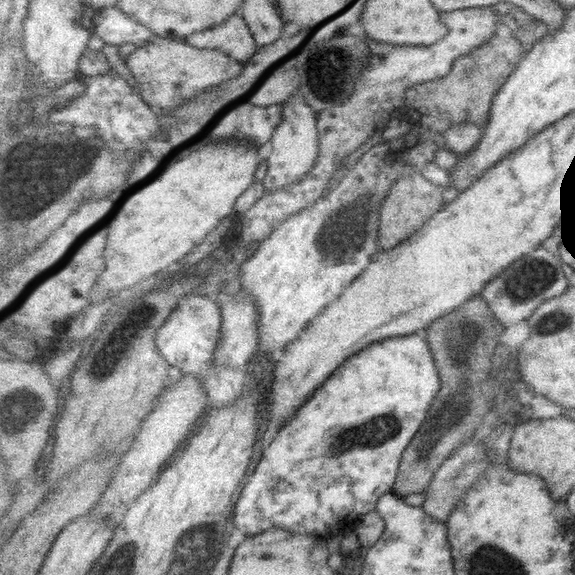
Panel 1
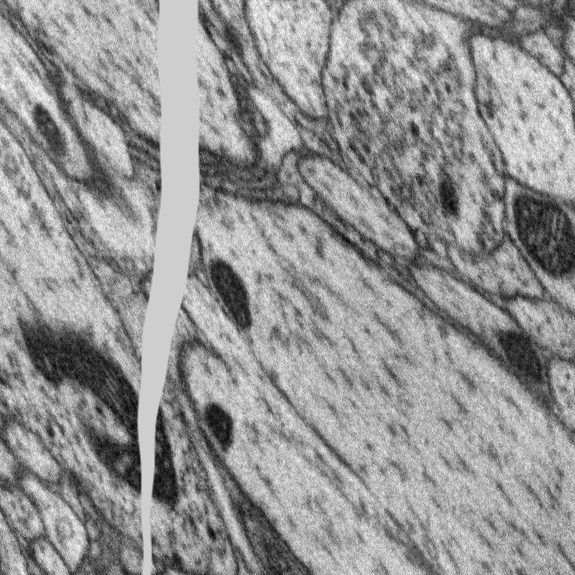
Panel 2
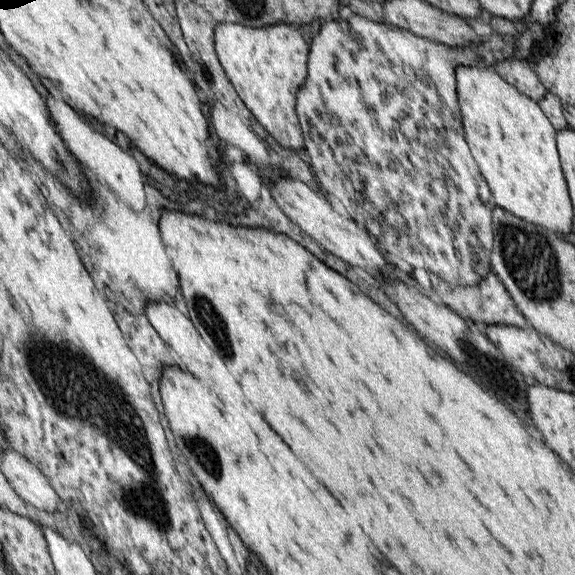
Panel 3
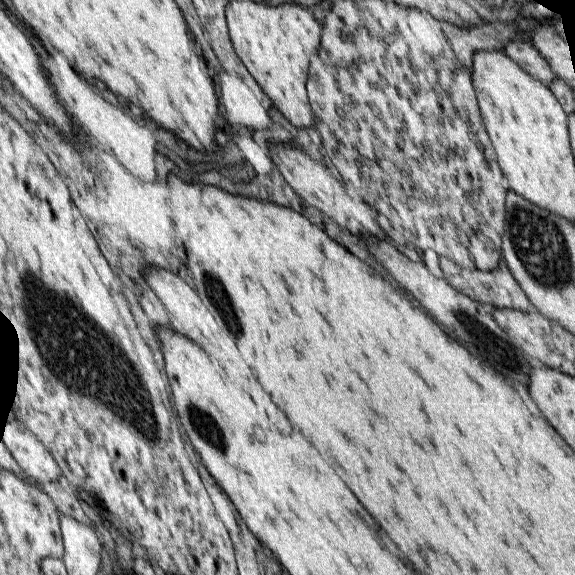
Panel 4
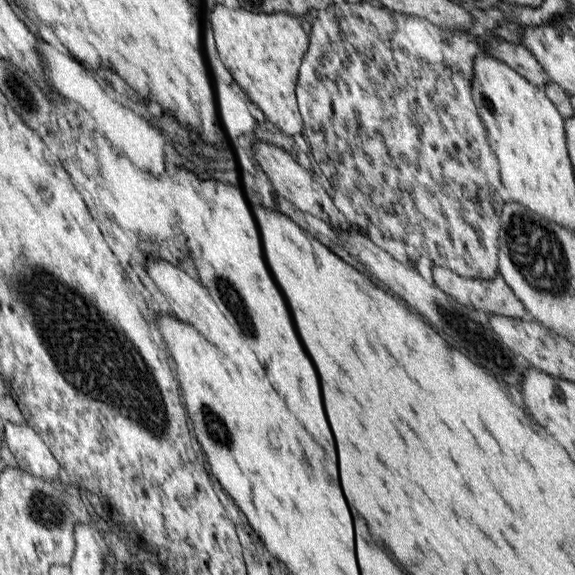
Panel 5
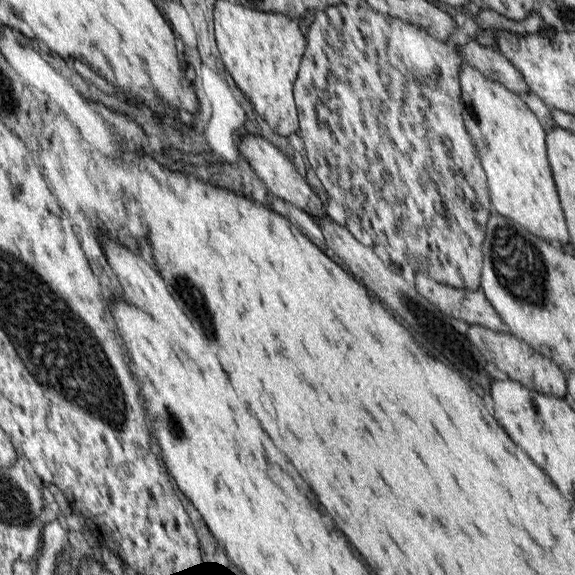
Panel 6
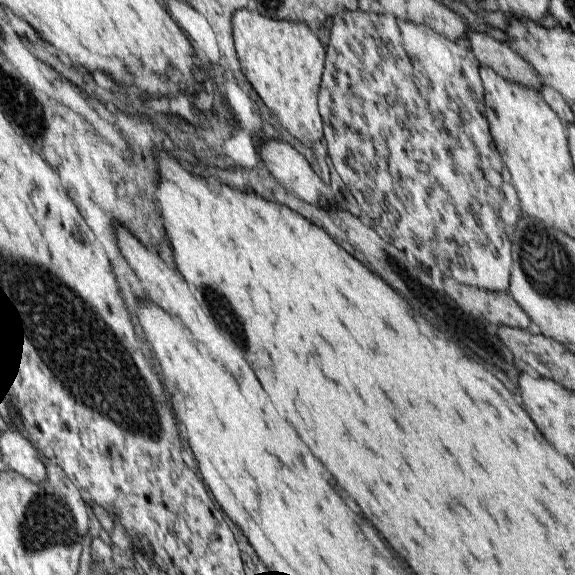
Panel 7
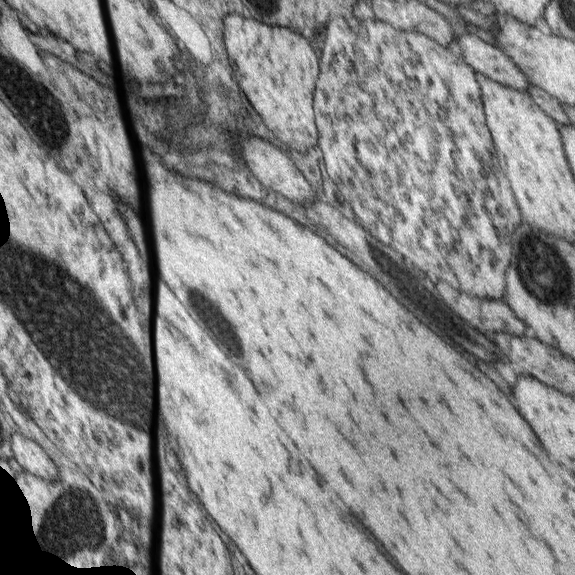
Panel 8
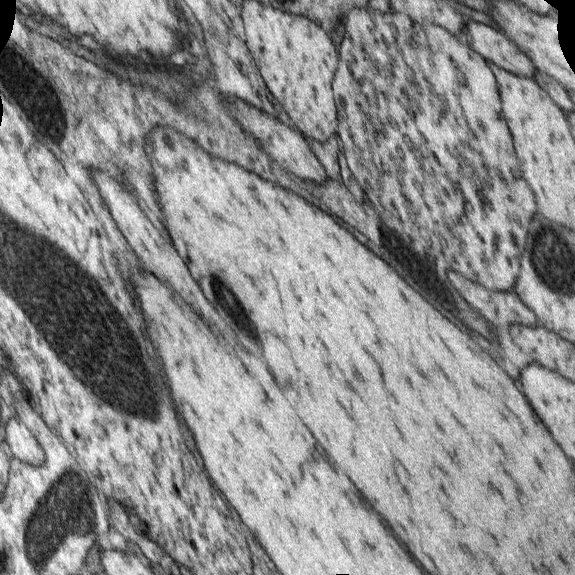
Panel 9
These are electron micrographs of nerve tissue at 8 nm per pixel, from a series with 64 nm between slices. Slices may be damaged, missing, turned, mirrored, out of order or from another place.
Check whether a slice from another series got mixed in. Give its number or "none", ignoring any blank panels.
1

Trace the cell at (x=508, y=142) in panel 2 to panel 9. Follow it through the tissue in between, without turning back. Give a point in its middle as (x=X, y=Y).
(x=548, y=153)

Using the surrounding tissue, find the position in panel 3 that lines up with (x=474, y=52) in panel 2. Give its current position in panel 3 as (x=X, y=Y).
(x=451, y=74)

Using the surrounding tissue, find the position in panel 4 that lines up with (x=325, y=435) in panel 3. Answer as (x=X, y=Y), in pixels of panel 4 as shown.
(x=329, y=409)

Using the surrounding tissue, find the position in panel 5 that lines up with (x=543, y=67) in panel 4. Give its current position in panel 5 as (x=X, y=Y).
(x=541, y=67)

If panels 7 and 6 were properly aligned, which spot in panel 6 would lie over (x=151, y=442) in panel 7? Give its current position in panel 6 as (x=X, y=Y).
(x=117, y=433)

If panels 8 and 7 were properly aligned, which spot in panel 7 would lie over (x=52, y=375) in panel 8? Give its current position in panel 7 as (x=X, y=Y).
(x=46, y=375)

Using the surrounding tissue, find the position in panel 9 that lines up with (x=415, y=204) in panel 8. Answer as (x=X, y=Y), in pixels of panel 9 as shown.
(x=427, y=188)

